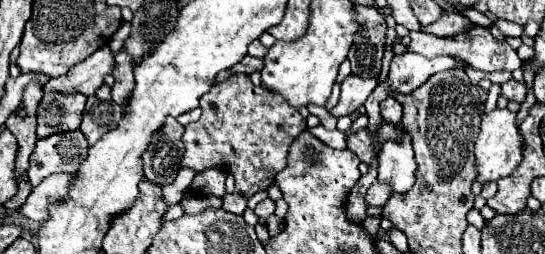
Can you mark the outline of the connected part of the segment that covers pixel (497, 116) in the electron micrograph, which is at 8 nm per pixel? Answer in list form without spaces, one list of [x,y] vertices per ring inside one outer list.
[[[495,108],[491,114],[483,116],[481,132],[475,142],[475,170],[477,170],[475,182],[479,184],[497,182],[499,178],[511,176],[519,164],[521,164],[521,140],[515,126],[515,114],[509,112],[507,108],[505,110]]]

